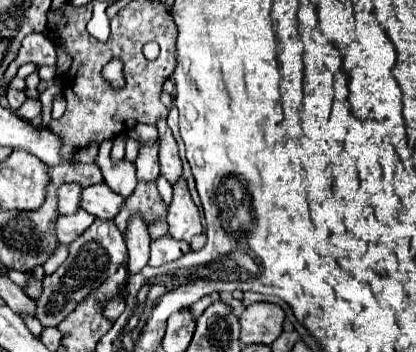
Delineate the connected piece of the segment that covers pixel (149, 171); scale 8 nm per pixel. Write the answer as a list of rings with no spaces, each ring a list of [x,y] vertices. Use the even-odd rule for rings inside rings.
[[[143,145],[139,157],[135,161],[137,181],[155,181],[159,177],[159,163],[157,163],[157,145]]]

